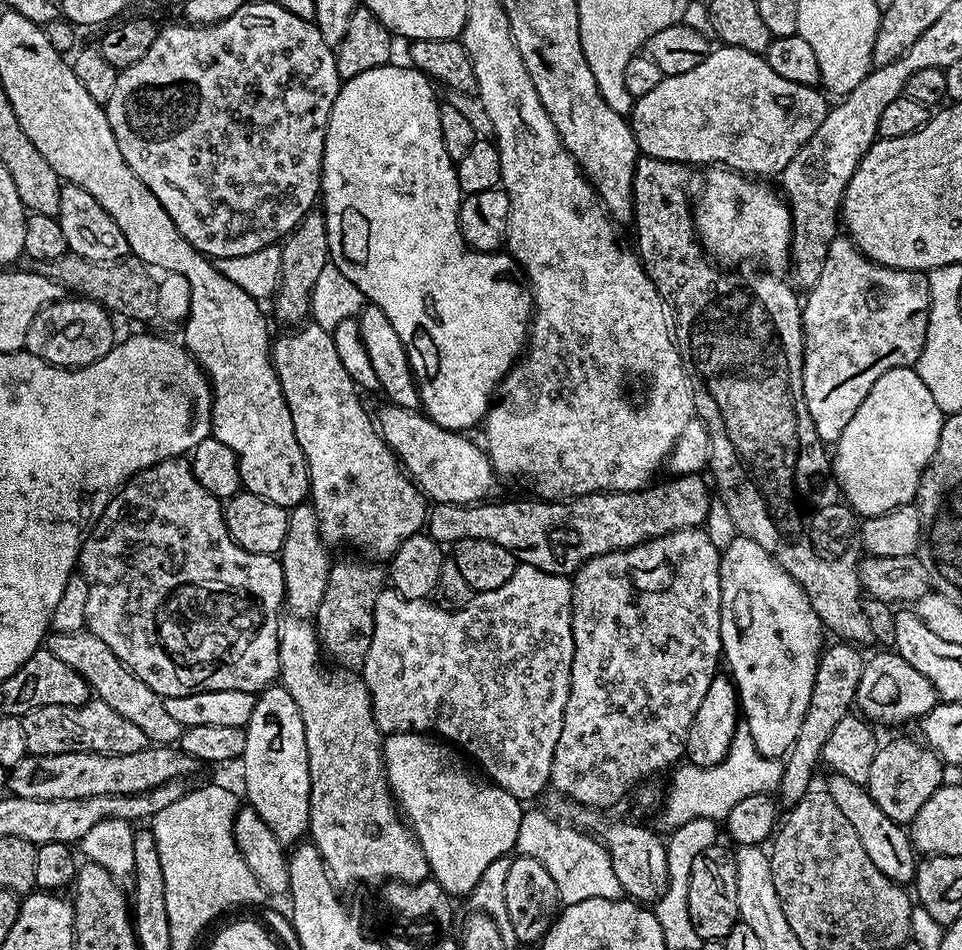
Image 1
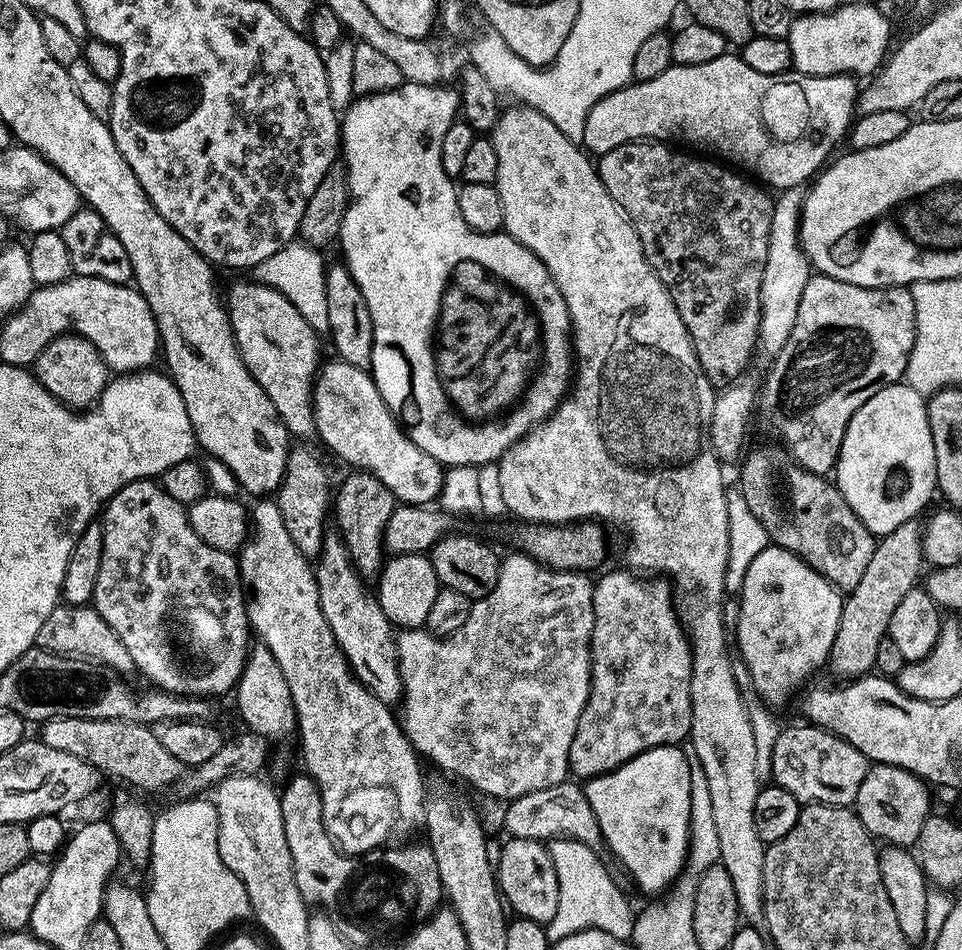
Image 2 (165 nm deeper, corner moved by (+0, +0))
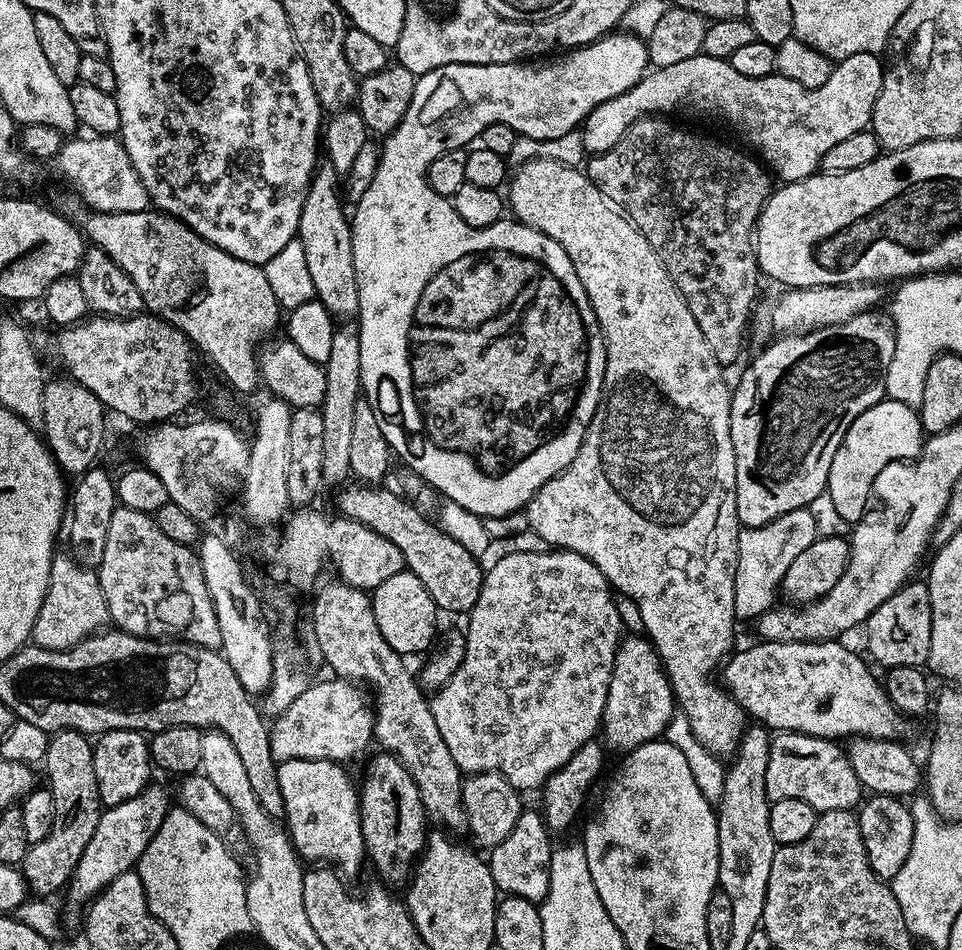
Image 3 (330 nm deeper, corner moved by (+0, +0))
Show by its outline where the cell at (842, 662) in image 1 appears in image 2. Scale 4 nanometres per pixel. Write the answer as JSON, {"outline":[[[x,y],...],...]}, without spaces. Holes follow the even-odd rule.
{"outline":[[[909,518],[898,526],[898,530],[883,533],[877,539],[874,554],[870,554],[870,562],[858,586],[844,596],[842,618],[838,618],[838,634],[834,634],[834,646],[828,655],[827,667],[832,668],[834,675],[841,676],[841,681],[858,680],[875,669],[878,646],[888,635],[890,618],[894,618],[898,602],[902,602],[902,598],[917,587],[921,579],[920,567],[925,567],[925,564],[924,537],[919,519]]]}

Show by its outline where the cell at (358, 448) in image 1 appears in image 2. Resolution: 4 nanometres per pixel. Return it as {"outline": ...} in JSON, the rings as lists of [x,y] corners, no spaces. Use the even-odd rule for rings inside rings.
{"outline":[[[255,279],[252,280],[240,280],[229,290],[228,296],[226,292],[228,321],[232,327],[242,362],[246,370],[250,370],[254,382],[258,382],[258,386],[266,390],[266,398],[274,402],[274,410],[278,410],[278,418],[282,418],[289,437],[315,437],[316,422],[312,413],[312,385],[315,384],[316,374],[322,367],[321,337],[312,329],[310,322],[306,322],[306,318],[302,318],[302,314],[298,314],[298,310],[294,310],[294,306],[290,306],[290,302],[282,298],[282,294],[278,294],[278,290],[259,283]]]}

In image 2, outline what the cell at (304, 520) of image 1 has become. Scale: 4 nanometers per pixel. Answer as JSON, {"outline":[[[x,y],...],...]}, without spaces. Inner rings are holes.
{"outline":[[[289,447],[284,477],[274,493],[274,499],[282,514],[282,522],[286,522],[290,539],[304,556],[315,558],[320,555],[325,535],[330,528],[333,492],[333,485],[328,485],[328,472],[323,462],[308,448]]]}

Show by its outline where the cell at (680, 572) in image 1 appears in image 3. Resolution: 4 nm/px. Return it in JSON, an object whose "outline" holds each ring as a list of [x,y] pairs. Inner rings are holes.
{"outline":[[[625,635],[616,655],[602,721],[602,743],[609,753],[627,754],[638,746],[661,739],[678,708],[672,684],[664,672],[664,663],[652,641],[640,636]]]}

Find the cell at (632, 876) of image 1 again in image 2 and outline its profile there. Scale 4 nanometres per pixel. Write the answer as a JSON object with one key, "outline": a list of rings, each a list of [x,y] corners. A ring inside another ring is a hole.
{"outline":[[[565,782],[546,786],[546,790],[534,790],[530,794],[522,794],[511,801],[504,812],[504,828],[509,837],[530,838],[531,840],[577,840],[586,846],[596,848],[601,843],[598,818],[594,818],[594,810],[590,810],[590,802],[586,798],[583,787],[576,782]]]}

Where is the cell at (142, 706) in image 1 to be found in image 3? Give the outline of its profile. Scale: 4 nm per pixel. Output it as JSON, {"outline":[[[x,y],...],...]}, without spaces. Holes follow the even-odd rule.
{"outline":[[[71,554],[60,555],[53,555],[50,562],[50,582],[38,618],[34,618],[30,640],[35,647],[64,652],[99,633],[109,623],[110,617],[99,571],[82,566]]]}

